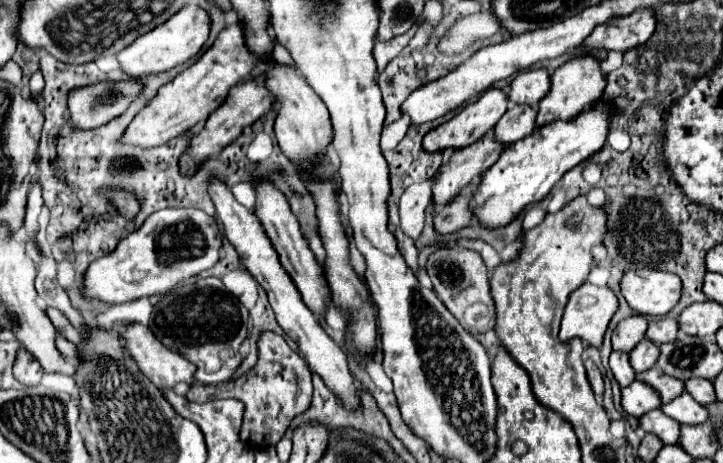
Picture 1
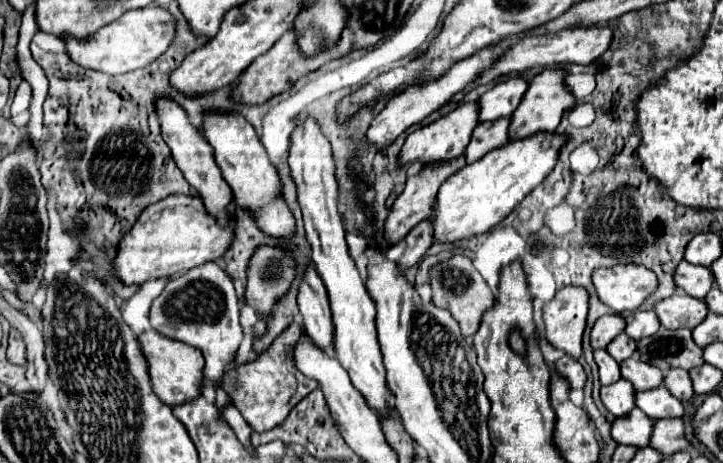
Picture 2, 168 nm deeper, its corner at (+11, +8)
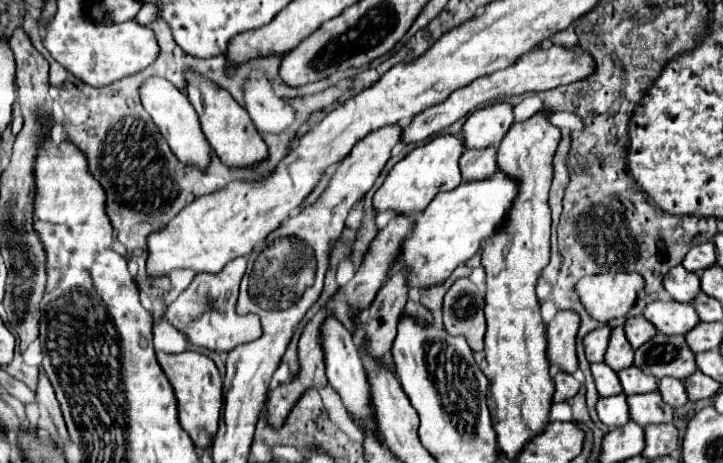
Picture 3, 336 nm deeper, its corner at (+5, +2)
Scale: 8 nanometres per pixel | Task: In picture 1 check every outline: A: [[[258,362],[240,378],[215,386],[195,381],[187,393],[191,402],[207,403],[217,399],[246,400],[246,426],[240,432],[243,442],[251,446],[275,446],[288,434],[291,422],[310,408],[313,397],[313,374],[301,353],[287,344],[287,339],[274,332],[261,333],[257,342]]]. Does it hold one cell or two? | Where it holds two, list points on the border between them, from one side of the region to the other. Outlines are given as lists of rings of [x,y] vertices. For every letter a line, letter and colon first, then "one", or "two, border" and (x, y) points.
A: one

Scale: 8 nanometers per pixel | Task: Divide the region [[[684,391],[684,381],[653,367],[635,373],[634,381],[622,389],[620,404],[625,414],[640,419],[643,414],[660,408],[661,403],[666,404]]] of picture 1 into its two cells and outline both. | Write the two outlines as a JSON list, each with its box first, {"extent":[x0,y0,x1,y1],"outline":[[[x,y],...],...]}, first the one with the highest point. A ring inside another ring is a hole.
[{"extent":[635,367,685,404],"outline":[[[657,367],[635,373],[635,379],[653,388],[653,391],[660,395],[660,400],[663,404],[666,404],[669,400],[676,398],[681,392],[685,391],[684,381],[674,378],[674,376],[669,376],[664,371],[657,369]]]},{"extent":[622,379,661,418],"outline":[[[634,379],[630,385],[622,389],[622,408],[625,414],[634,418],[642,417],[651,410],[656,410],[661,406],[660,395],[657,395],[653,388],[646,383],[641,383]]]}]

